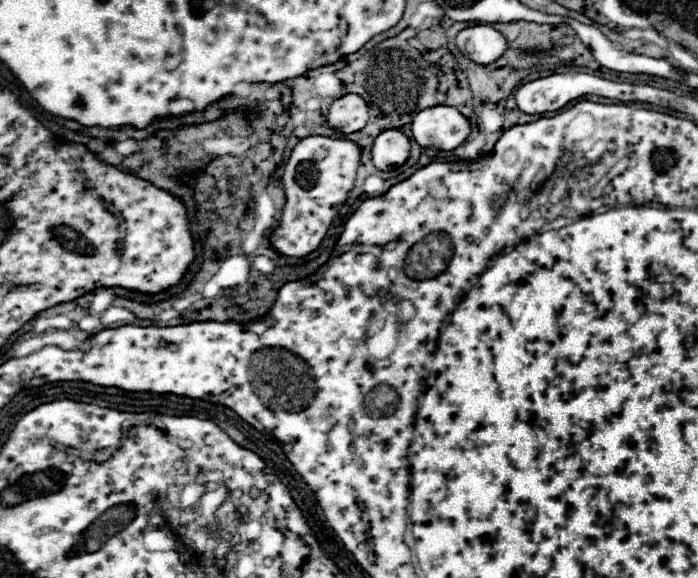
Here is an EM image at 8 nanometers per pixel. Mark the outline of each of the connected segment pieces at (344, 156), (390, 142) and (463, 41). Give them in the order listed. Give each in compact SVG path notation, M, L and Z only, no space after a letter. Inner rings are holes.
M319 135L301 139L297 143L281 179L287 197L283 217L269 235L269 243L273 245L275 253L299 259L313 253L321 245L329 225L333 223L333 217L339 213L349 189L353 187L359 165L359 151L359 145L353 141Z
M389 129L381 133L373 143L373 165L381 171L391 171L401 167L409 157L409 139L399 129Z
M473 25L455 37L457 49L471 61L489 65L507 51L505 37L489 25Z

